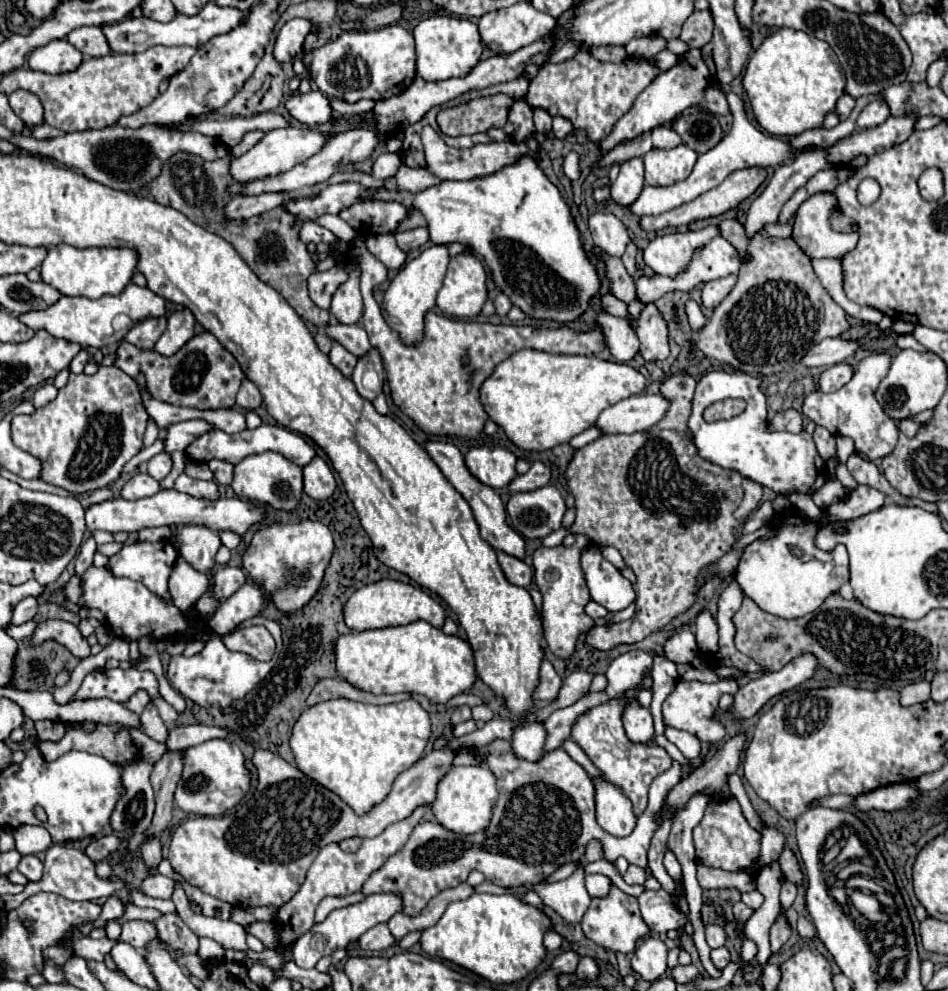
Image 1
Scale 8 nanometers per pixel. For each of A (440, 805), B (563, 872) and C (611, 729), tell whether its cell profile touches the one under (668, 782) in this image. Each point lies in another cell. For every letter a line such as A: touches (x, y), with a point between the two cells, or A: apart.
A: touches (492, 809)
B: touches (559, 867)
C: touches (649, 786)

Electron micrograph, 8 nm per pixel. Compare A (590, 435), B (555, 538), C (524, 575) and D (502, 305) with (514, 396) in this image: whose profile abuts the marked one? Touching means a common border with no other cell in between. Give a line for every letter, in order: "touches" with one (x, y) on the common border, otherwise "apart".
A: touches (581, 431)
B: apart
C: apart
D: apart

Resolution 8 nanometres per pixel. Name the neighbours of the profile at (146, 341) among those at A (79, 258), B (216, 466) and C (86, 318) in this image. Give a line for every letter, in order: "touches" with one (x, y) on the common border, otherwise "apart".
A: apart
B: apart
C: touches (141, 320)

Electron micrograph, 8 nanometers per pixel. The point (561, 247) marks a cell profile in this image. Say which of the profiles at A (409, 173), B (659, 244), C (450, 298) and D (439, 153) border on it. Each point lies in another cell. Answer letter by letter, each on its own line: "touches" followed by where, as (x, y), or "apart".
A: touches (416, 191)
B: apart
C: touches (483, 262)
D: touches (489, 173)

